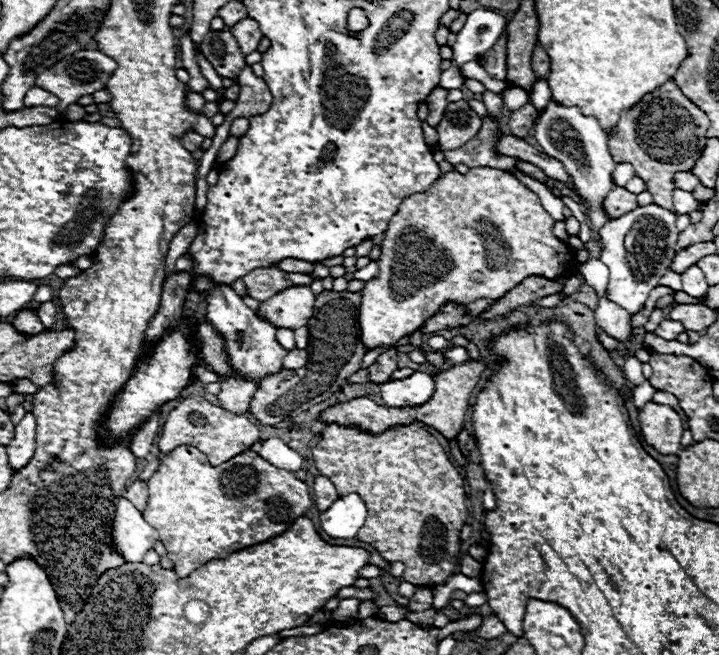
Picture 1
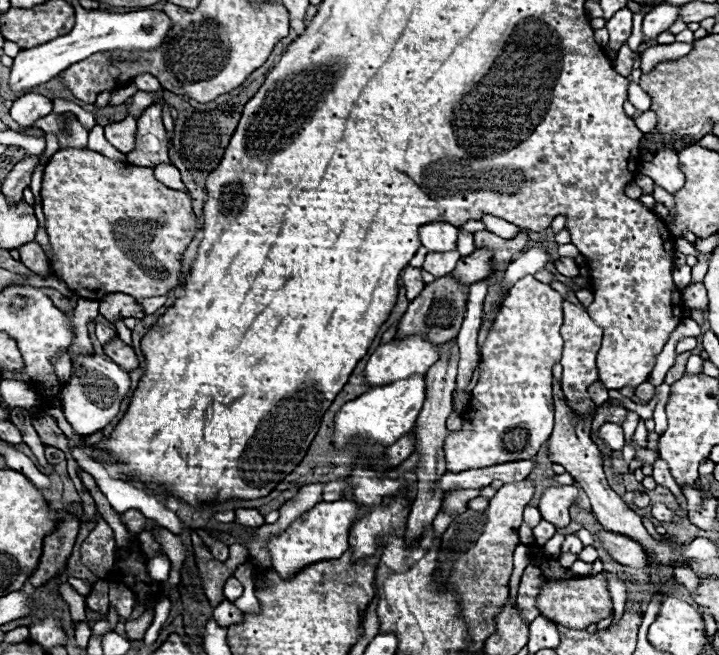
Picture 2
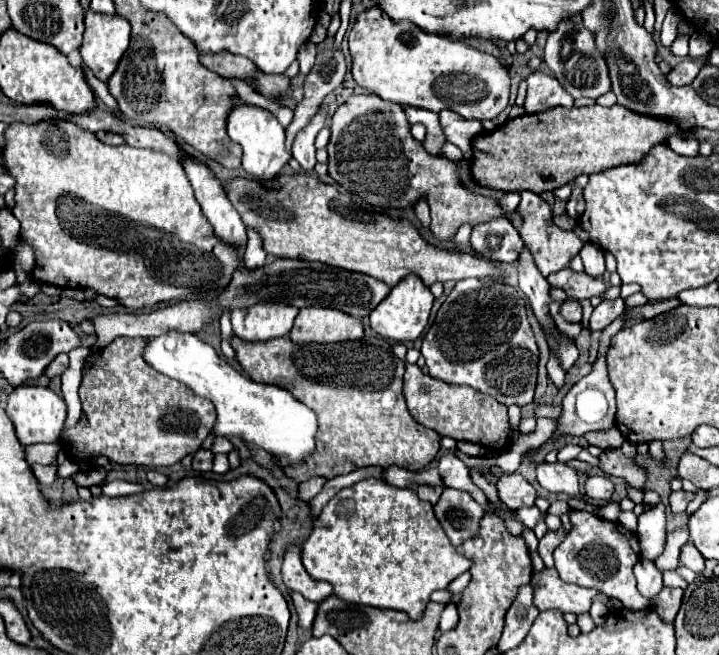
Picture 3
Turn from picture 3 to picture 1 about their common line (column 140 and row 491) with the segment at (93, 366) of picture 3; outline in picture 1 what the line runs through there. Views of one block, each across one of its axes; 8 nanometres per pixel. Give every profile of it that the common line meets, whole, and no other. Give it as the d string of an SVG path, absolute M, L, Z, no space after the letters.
M410 424L392 428L380 436L370 436L354 428L326 426L322 440L312 450L312 456L320 474L334 482L338 494L350 494L356 490L360 496L364 496L368 502L368 518L356 538L372 544L386 560L402 562L406 566L402 580L414 586L436 586L458 572L460 530L468 516L464 506L464 480L450 464L440 442L428 430Z

